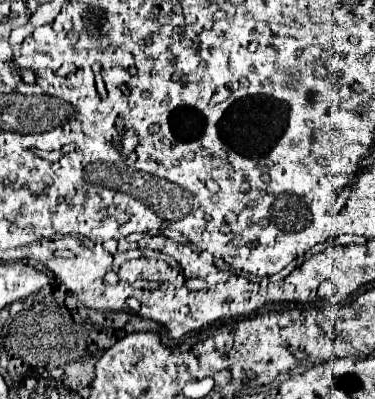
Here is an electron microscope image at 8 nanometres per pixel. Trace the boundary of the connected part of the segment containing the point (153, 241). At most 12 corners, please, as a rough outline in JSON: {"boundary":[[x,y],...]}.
{"boundary":[[145,234],[139,246],[143,250],[168,247],[168,237]]}

